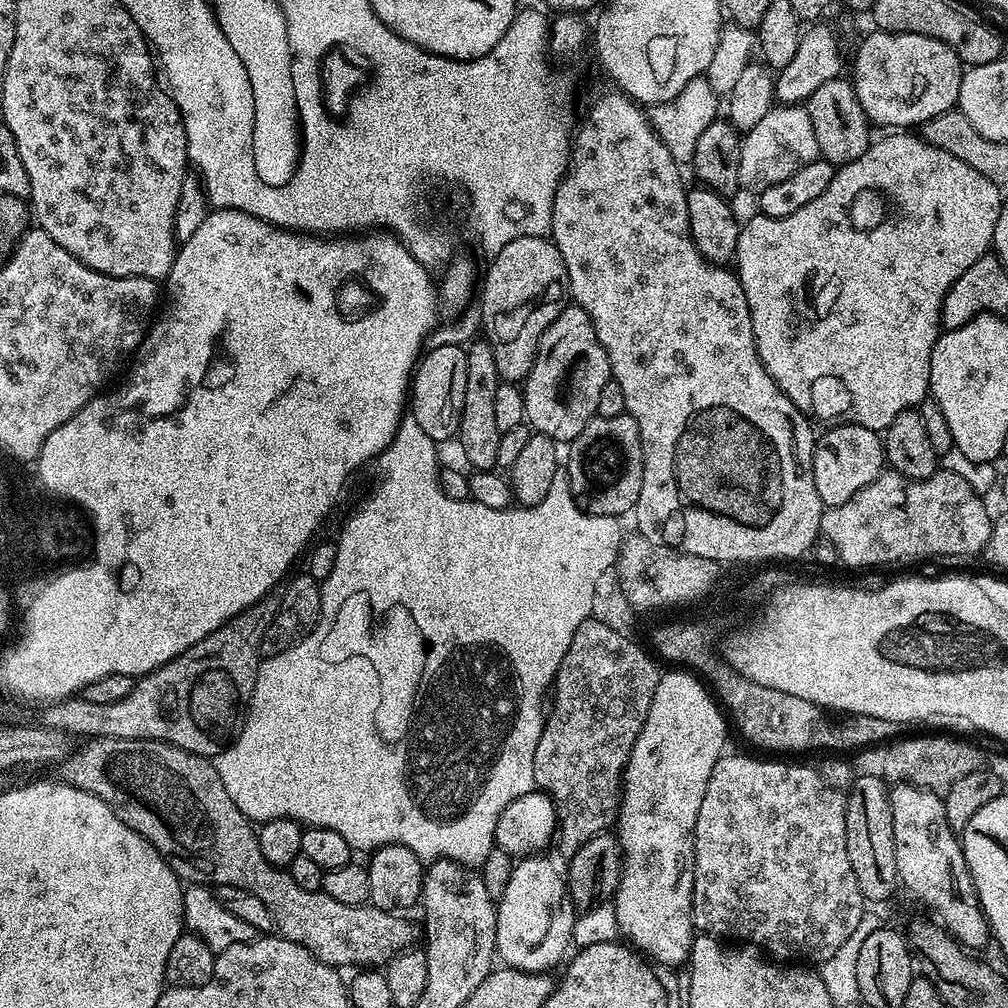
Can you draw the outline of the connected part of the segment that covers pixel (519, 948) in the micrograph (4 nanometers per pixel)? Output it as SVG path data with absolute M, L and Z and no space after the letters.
M532 854L513 863L512 877L510 882L506 882L506 894L502 894L496 910L496 950L499 959L507 967L523 972L548 972L560 959L565 959L564 951L573 943L572 931L578 915L568 896L565 877L556 873L556 868L550 861L540 859L544 858Z

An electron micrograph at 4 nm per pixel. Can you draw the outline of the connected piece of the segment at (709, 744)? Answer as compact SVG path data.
M665 671L654 690L646 722L624 767L620 806L614 821L614 836L619 841L622 857L620 879L614 887L614 909L619 935L633 949L639 950L645 957L648 955L647 959L654 960L652 962L657 965L675 969L687 965L692 955L692 883L696 865L694 830L698 822L698 810L702 810L702 798L706 798L710 774L726 752L726 716L713 693L691 671L668 671L672 672Z

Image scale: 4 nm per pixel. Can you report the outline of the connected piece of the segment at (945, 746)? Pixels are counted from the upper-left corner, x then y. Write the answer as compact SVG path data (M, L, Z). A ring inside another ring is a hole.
M912 736L909 740L896 738L883 749L885 781L913 784L937 794L943 794L966 774L985 767L984 752L967 744L964 740L955 740L952 736ZM888 748L888 749L887 749Z

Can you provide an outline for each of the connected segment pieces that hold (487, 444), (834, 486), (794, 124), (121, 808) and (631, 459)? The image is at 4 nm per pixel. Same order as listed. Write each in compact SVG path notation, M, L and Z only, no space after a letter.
M480 338L477 344L469 343L466 351L466 394L462 397L462 414L458 429L458 441L464 456L476 470L488 470L496 463L500 431L494 419L494 394L502 383L498 370L494 366L494 354L487 339Z
M843 422L833 423L824 433L819 433L816 446L812 449L812 469L814 470L814 486L818 486L818 498L824 503L825 509L834 506L842 506L842 502L850 502L862 486L870 486L874 478L878 478L885 471L886 461L884 458L884 442L881 433L875 428L846 424Z
M774 106L749 132L743 133L740 141L740 161L738 178L740 188L760 193L782 178L790 178L794 170L802 170L820 156L818 138L814 138L814 122L804 106Z
M92 738L75 749L69 755L68 759L59 765L59 779L65 784L71 784L73 788L94 794L98 798L102 798L102 802L106 802L106 806L110 806L110 810L114 810L114 814L122 822L126 822L126 826L130 826L130 830L137 832L140 837L150 846L154 846L154 850L158 850L160 855L169 861L177 862L181 860L184 868L188 872L196 875L195 883L200 886L238 886L242 890L246 890L250 894L254 894L266 906L266 910L270 910L272 922L275 931L283 936L285 940L294 942L298 946L302 946L306 950L310 950L310 954L314 954L314 958L318 958L324 964L331 964L337 969L344 970L347 964L360 964L356 966L384 966L392 957L400 952L409 951L413 947L412 944L416 940L416 932L418 936L418 928L411 924L408 920L403 920L403 915L393 914L391 912L383 912L380 908L371 906L346 906L342 902L334 902L334 898L327 896L324 891L311 892L310 890L302 890L302 886L294 886L294 878L290 878L290 874L282 868L276 868L270 862L266 862L266 858L262 858L262 846L260 845L260 837L257 829L250 823L248 817L242 814L242 810L238 810L238 806L234 806L234 802L230 798L230 794L226 794L226 786L222 786L222 780L218 778L216 773L216 765L211 759L203 756L195 756L186 750L176 748L173 744L163 744L155 738L145 738L142 740L119 740L118 738Z
M630 415L618 418L602 418L593 416L592 421L568 444L568 459L566 471L568 474L568 485L572 491L572 497L576 505L584 512L592 516L614 516L623 517L623 512L631 513L638 502L638 494L642 490L642 470L644 469L644 455L640 445L640 431L638 422Z

